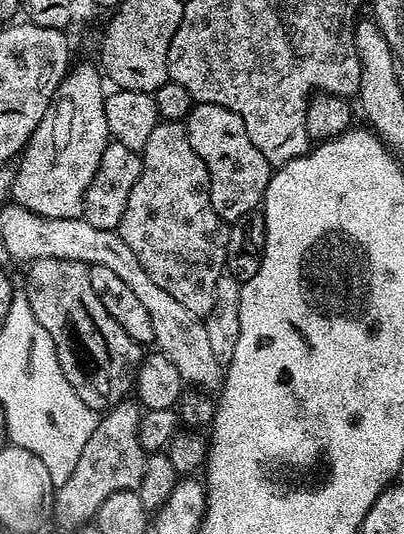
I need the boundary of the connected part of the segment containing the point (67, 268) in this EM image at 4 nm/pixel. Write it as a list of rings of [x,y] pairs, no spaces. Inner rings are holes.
[[[41,258],[34,261],[30,268],[31,277],[27,280],[25,295],[31,303],[33,314],[37,314],[37,322],[41,322],[45,330],[49,330],[57,350],[57,358],[61,362],[61,370],[65,378],[69,378],[73,390],[77,390],[79,397],[96,410],[110,410],[116,404],[124,403],[132,395],[135,374],[143,363],[145,348],[117,323],[109,310],[105,310],[101,298],[97,298],[97,290],[93,290],[90,267],[77,260]]]

